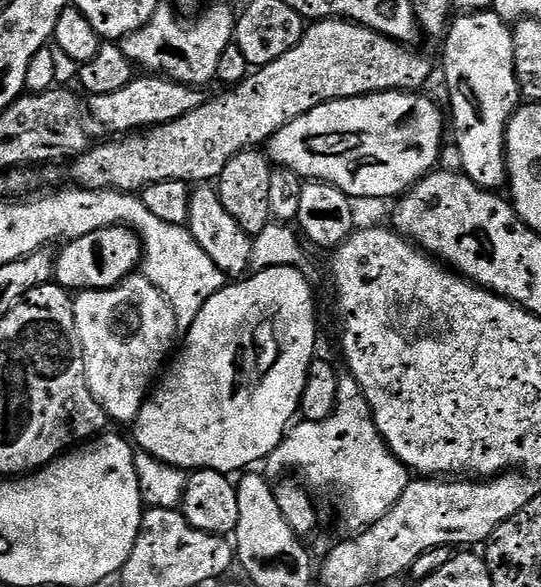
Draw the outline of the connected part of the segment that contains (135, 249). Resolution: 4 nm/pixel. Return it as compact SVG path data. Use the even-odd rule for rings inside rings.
M121 224L95 230L86 236L68 241L53 261L53 280L63 288L70 290L88 290L91 288L110 288L120 280L134 275L143 260L141 240L131 228Z

